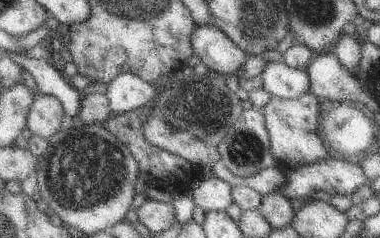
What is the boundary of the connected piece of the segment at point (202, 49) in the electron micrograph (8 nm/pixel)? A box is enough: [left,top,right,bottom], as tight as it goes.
[190,24,247,75]

